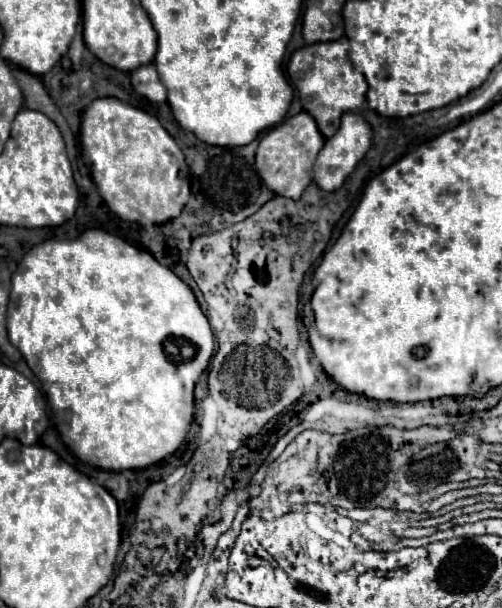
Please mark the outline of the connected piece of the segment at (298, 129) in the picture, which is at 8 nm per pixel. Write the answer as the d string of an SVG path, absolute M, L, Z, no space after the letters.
M299 112L297 116L287 118L285 122L271 128L261 138L259 148L257 148L255 168L271 192L279 196L287 196L291 200L299 200L303 190L309 186L313 178L313 164L323 144L325 140L321 132L317 130L315 120L307 112Z

